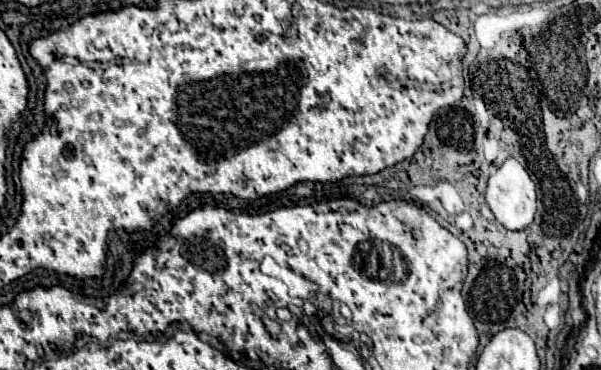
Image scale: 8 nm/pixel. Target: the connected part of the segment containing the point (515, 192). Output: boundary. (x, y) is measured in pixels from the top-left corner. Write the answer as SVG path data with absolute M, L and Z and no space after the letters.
M506 159L500 169L496 169L488 179L486 189L486 201L494 217L508 229L508 231L524 231L532 225L534 213L536 213L536 191L534 183L526 169L516 159Z

